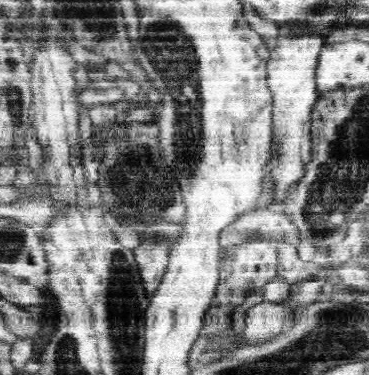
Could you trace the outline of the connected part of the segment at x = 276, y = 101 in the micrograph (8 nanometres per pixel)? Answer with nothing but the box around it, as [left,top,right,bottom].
[264,17,325,209]

